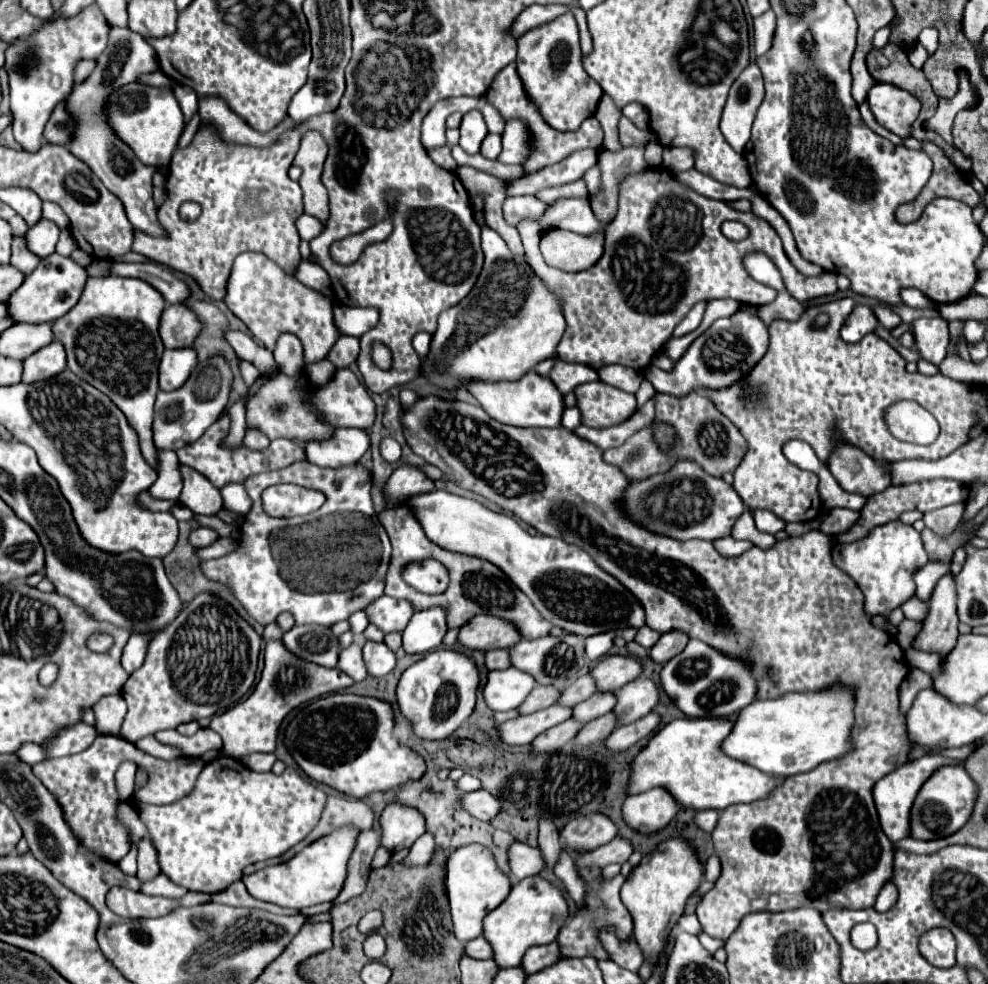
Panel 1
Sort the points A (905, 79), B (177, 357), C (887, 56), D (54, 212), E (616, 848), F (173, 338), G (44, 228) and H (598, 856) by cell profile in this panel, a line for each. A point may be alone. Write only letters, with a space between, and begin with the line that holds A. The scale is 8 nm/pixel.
A C
B
D
E H
F
G

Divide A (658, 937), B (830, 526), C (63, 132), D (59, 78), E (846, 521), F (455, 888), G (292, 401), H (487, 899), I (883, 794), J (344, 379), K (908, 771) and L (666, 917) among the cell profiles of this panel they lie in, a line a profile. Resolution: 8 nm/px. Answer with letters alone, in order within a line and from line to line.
A L
B E
C
D
F H
G J
I K

